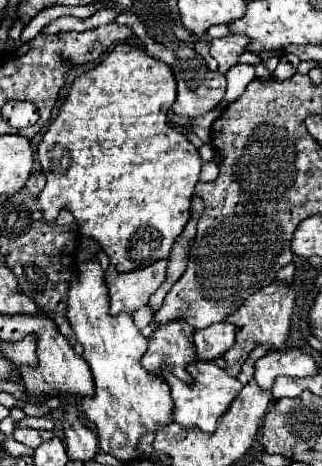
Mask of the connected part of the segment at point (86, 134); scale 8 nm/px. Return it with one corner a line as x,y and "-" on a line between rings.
115,45
113,51
109,51
101,63
89,67
87,71
81,71
67,95
65,95
65,101
61,103
59,111
57,111
57,117
49,123
47,131
43,133
43,139
37,147
37,157
39,157
39,165
41,165
41,173
45,175
47,183
45,183
45,189
39,193
39,211
41,215
45,217
45,221
53,223
59,213
65,209
69,211
73,217
75,217
75,223
77,223
77,229
81,235
93,239
101,251
107,253
109,261
115,265
115,269
119,273
129,273
129,271
137,271
141,267
147,267
147,265
153,265
155,261
159,259
167,259
169,253
171,253
171,247
173,243
177,241
177,237
181,235
185,223
189,221
189,203
191,203
191,195
193,195
193,189
199,181
199,171
201,171
201,157
197,153
197,149
175,129
167,123
167,113
171,109
171,105
175,103
175,95
177,95
177,81
175,81
175,75
171,71
169,65
165,65
163,61
157,61
153,57
149,57
141,47
131,47
131,45

